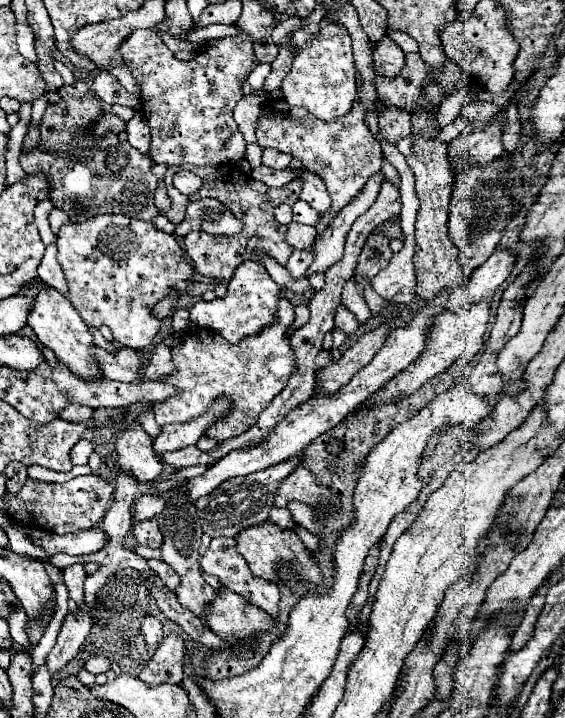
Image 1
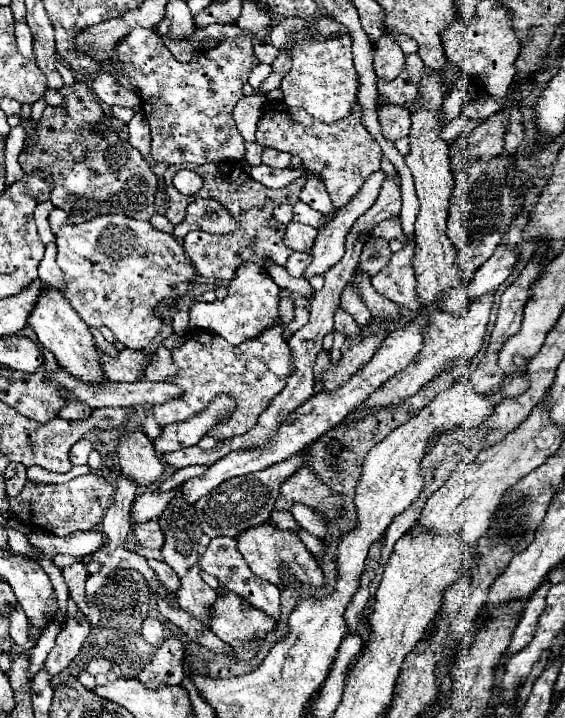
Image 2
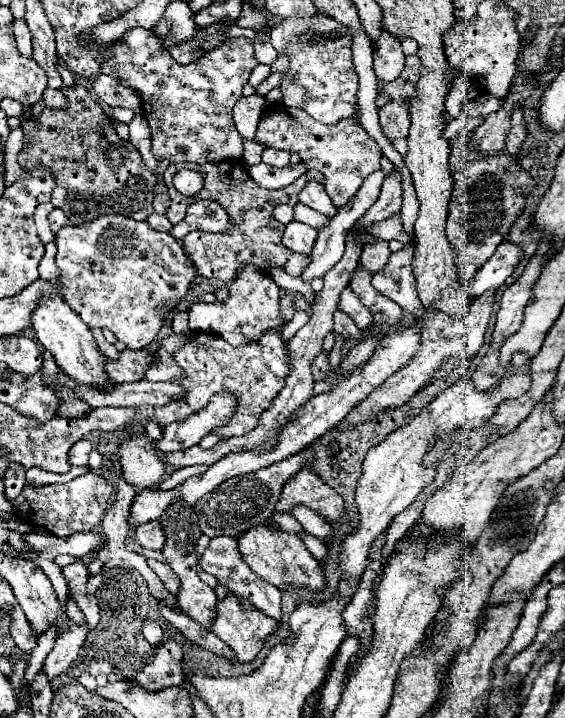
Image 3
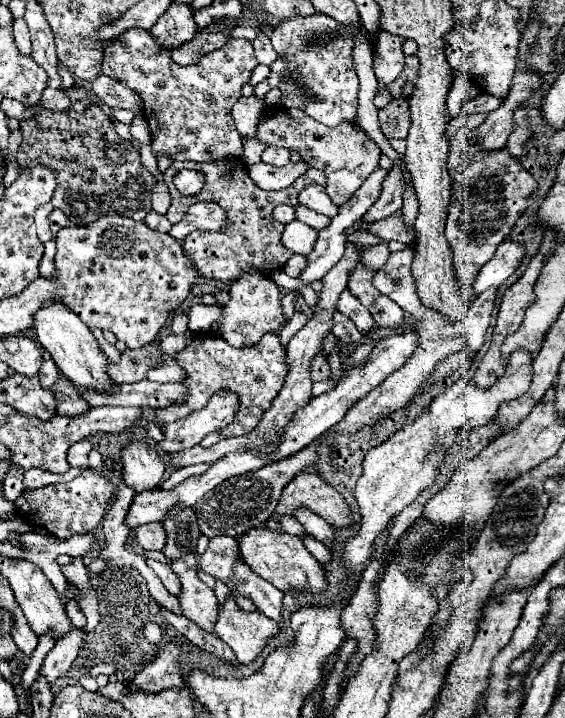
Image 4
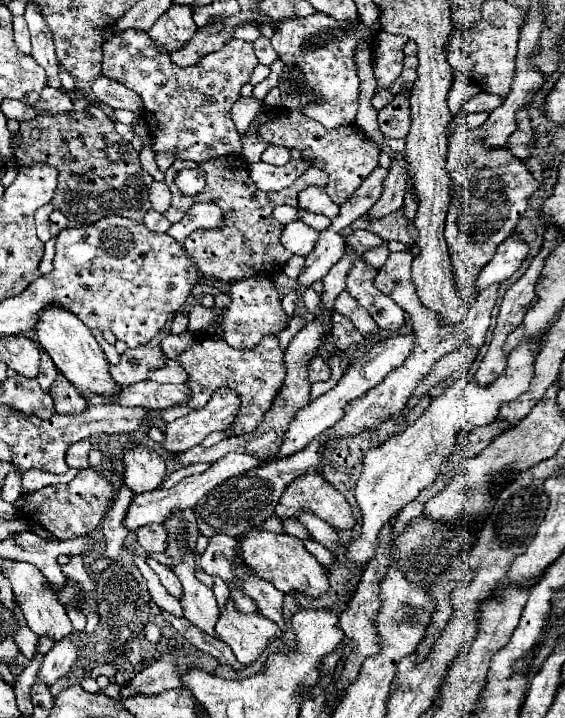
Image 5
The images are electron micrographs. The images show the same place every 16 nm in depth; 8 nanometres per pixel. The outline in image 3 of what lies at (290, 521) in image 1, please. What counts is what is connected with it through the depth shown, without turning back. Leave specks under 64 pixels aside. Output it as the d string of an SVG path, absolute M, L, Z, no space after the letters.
M274 512L274 516L272 516L272 520L284 530L284 532L290 532L290 534L302 534L304 532L304 528L300 526L300 522L292 516L292 514L278 514L278 512Z

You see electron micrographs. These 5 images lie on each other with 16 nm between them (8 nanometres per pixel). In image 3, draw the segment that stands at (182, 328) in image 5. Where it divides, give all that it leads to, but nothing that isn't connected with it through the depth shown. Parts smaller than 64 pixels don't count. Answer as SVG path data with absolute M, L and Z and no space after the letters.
M177 311L173 315L173 321L171 328L174 333L180 334L185 333L189 330L188 328L188 313L183 311Z

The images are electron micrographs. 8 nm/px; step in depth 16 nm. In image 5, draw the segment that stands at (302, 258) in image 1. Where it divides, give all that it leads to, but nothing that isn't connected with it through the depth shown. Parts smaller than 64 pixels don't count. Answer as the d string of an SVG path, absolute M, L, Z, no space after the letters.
M292 256L292 258L286 262L286 266L284 266L284 274L286 274L288 278L298 278L300 272L302 272L302 268L304 268L304 258Z

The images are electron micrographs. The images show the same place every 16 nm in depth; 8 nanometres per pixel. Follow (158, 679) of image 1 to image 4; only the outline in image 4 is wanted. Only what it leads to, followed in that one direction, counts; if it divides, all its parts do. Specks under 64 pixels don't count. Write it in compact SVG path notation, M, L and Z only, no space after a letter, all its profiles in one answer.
M166 644L160 656L134 676L130 686L148 694L156 694L168 688L182 688L184 684L178 658L180 658L180 648L176 644Z

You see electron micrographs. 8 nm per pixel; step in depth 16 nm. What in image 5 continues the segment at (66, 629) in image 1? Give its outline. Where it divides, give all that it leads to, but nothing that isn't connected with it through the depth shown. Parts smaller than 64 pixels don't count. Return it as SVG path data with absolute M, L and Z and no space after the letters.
M78 632L72 634L72 640L64 640L56 644L42 660L36 680L34 682L44 682L48 688L62 676L68 674L70 666L78 658L78 648L82 646L82 638Z

